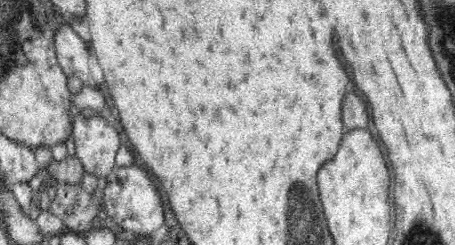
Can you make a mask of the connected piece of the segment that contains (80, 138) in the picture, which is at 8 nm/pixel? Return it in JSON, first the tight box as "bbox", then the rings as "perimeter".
{"bbox":[71,113,121,178],"perimeter":[[[79,113],[71,118],[71,138],[85,172],[105,178],[115,166],[121,138],[112,121],[95,114]]]}

